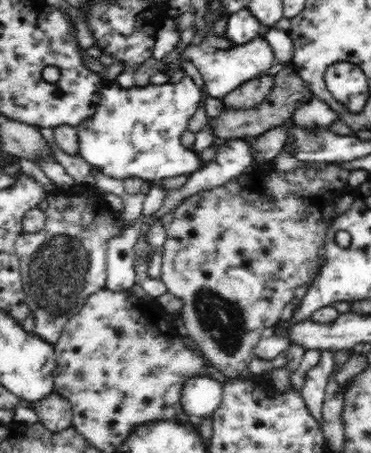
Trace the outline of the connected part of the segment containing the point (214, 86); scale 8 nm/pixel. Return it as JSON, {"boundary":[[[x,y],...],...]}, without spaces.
{"boundary":[[[258,36],[252,39],[252,42],[244,44],[244,46],[236,46],[228,50],[209,50],[207,46],[195,41],[180,50],[179,62],[180,64],[182,62],[184,64],[186,62],[194,64],[203,76],[208,96],[222,99],[228,92],[236,90],[244,82],[260,76],[276,60],[270,43],[265,38]]]}

